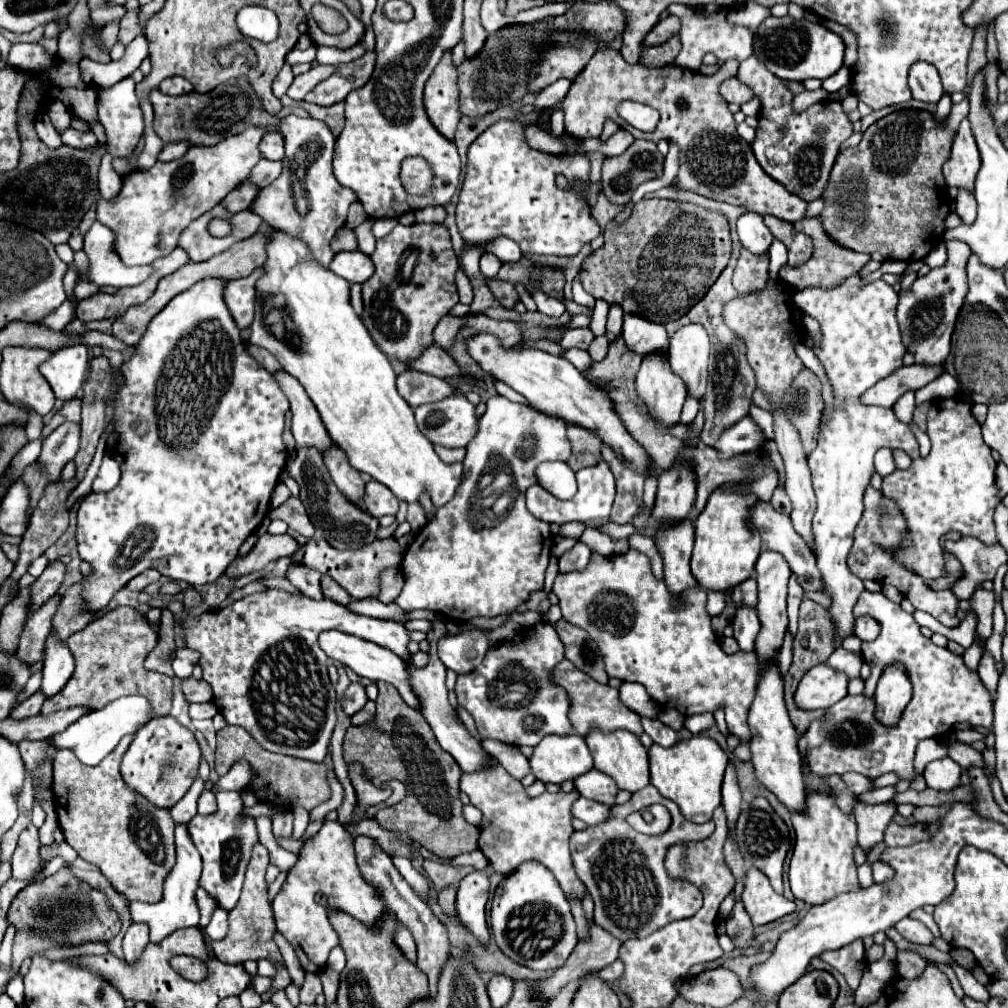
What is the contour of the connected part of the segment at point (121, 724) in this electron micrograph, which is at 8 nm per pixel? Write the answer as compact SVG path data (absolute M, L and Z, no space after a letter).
M128 695L120 697L106 707L92 711L84 717L80 717L74 725L70 725L66 731L52 737L52 743L56 749L70 749L84 765L98 765L124 735L134 735L140 727L144 727L150 719L154 719L152 707L146 701L146 697L140 695Z

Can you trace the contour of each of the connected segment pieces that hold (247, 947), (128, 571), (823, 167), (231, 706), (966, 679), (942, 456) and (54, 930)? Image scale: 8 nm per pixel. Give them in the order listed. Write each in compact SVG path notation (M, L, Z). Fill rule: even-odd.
M254 845L252 847L252 857L248 861L246 869L246 881L244 889L240 895L240 901L236 903L236 909L228 913L228 933L220 941L212 941L212 949L216 959L222 963L244 963L244 961L260 961L268 959L272 963L284 965L284 959L280 955L278 945L274 943L274 915L272 915L272 905L268 899L268 889L266 889L266 867L268 867L268 849L264 845Z
M206 279L206 281L198 281L192 289L176 295L166 305L166 309L162 309L148 323L144 335L140 337L138 345L134 347L132 355L128 359L124 359L120 365L124 383L116 389L116 393L112 397L112 401L114 401L112 421L114 421L114 431L120 435L120 439L112 449L112 457L118 461L122 477L120 477L120 483L112 491L90 493L82 501L80 511L78 511L78 529L76 529L78 553L80 553L80 559L90 563L90 567L92 567L90 575L84 577L84 593L80 593L80 597L84 597L84 609L92 609L92 613L104 609L112 601L112 597L122 587L126 587L126 583L132 577L140 575L146 569L156 569L162 575L170 577L172 581L186 581L188 585L214 583L220 575L224 575L224 569L228 569L228 565L236 559L240 545L246 541L246 537L250 537L258 529L258 525L264 521L264 517L270 511L270 495L280 479L280 473L286 467L286 461L288 461L288 451L286 451L286 445L282 443L282 431L284 431L284 415L290 409L290 403L288 403L288 397L284 395L284 391L280 389L280 385L276 383L276 379L246 351L246 347L240 339L240 331L222 299L224 283L226 281ZM138 421L146 427L144 431L136 429Z
M748 57L740 63L738 79L754 91L754 97L760 99L760 113L758 113L758 129L752 143L754 155L762 169L778 183L782 183L790 193L798 195L804 201L820 199L824 185L830 177L832 165L836 161L836 155L840 151L840 145L852 135L852 123L848 115L844 113L840 101L820 101L816 105L810 105L806 111L796 115L792 111L792 99L794 93L768 73L768 69L756 61L756 57ZM816 127L824 129L824 135L816 133ZM770 149L784 149L788 151L788 159L782 163L780 159L770 159Z
M264 589L260 593L234 601L220 611L206 611L200 615L198 621L188 619L184 629L188 647L202 653L200 665L204 669L204 681L212 687L212 701L226 719L226 723L244 727L264 749L272 753L314 763L324 761L336 725L336 691L326 671L326 659L316 659L318 635L324 629L336 629L382 645L400 657L408 657L406 645L410 641L408 631L402 623L354 615L344 605L338 605L330 599L314 601L306 595L294 597L280 589Z
M866 591L858 597L854 615L870 615L880 625L882 631L872 643L862 643L862 655L868 661L872 675L866 681L866 695L874 695L876 681L886 665L892 661L902 661L910 669L910 681L914 685L914 695L908 707L902 711L898 725L882 725L874 717L874 705L864 695L848 695L836 705L832 705L822 719L810 723L808 731L800 737L800 749L804 751L810 771L816 775L856 771L868 779L876 779L886 773L896 773L898 779L914 779L914 753L922 739L944 739L948 731L960 721L970 721L982 727L992 725L992 703L990 693L982 685L980 677L966 669L962 657L950 653L948 649L936 647L930 639L920 633L920 625L912 615L902 611L900 605L886 599L880 591Z
M948 397L948 399L936 399L932 401L932 407L928 411L928 437L932 441L932 451L926 459L916 459L912 465L904 471L896 469L882 481L882 493L890 499L894 499L908 523L910 533L906 535L906 541L900 549L896 549L894 557L906 567L918 573L924 579L936 579L944 573L944 559L942 559L942 547L940 547L940 535L948 531L958 531L962 535L970 535L980 539L986 545L996 545L996 529L994 529L994 507L1000 503L998 489L994 481L996 473L996 461L992 457L992 449L984 443L980 425L976 423L972 415L972 403L964 397Z
M62 867L58 873L46 877L44 881L32 883L26 889L22 889L16 899L10 905L8 911L8 923L16 927L16 931L36 931L40 937L48 937L58 945L82 945L86 941L110 941L112 937L116 937L120 933L120 917L114 911L114 907L110 905L108 897L90 887L88 883L80 881L78 877L74 877L74 873L70 871L70 867Z

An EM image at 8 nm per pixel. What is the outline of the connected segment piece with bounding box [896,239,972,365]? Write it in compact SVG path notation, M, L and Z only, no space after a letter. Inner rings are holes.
M946 241L948 261L944 267L932 269L928 275L918 277L910 289L900 291L900 303L896 309L896 317L900 323L902 339L908 353L914 353L916 363L938 365L950 353L950 337L958 319L958 313L964 305L964 297L968 291L966 283L966 263L972 251L964 241Z

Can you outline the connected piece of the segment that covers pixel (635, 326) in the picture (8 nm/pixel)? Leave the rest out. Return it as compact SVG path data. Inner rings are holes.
M624 315L622 337L628 349L646 357L646 353L668 353L668 335L666 329L658 323L650 323L638 315Z

